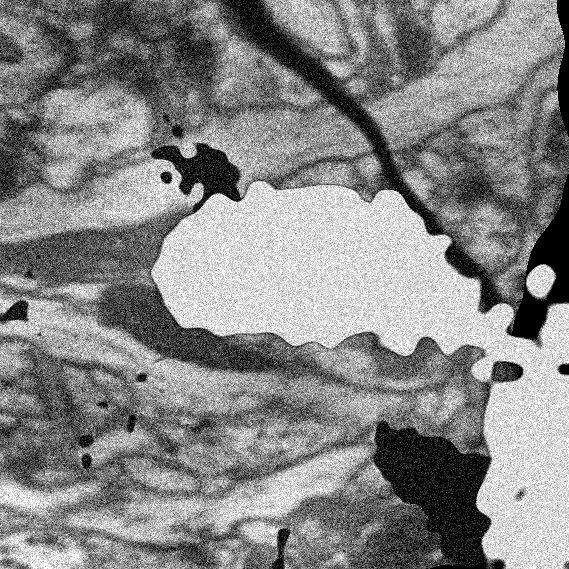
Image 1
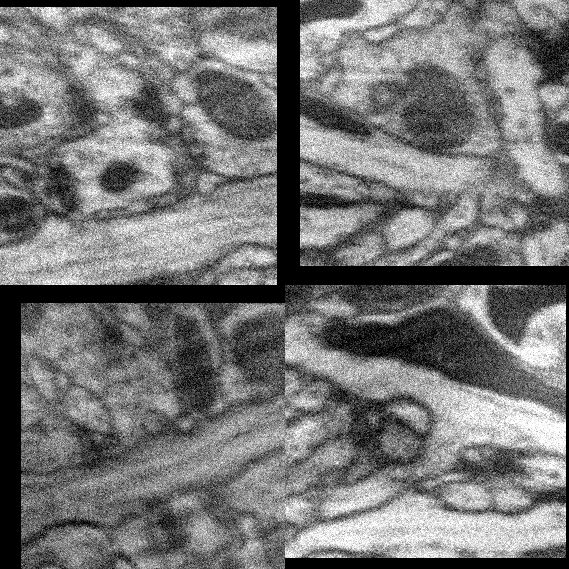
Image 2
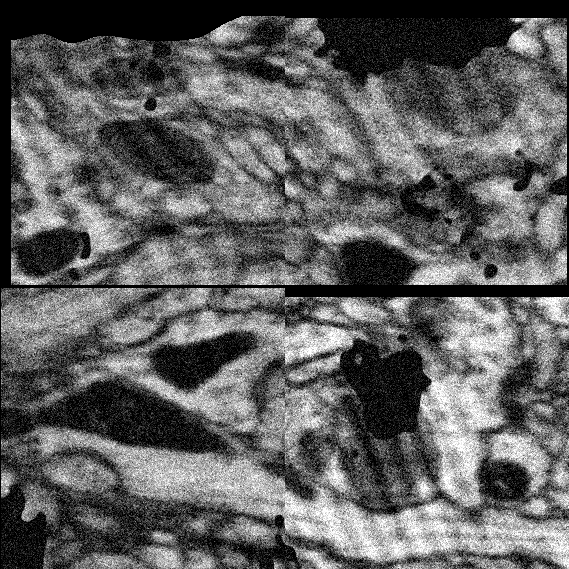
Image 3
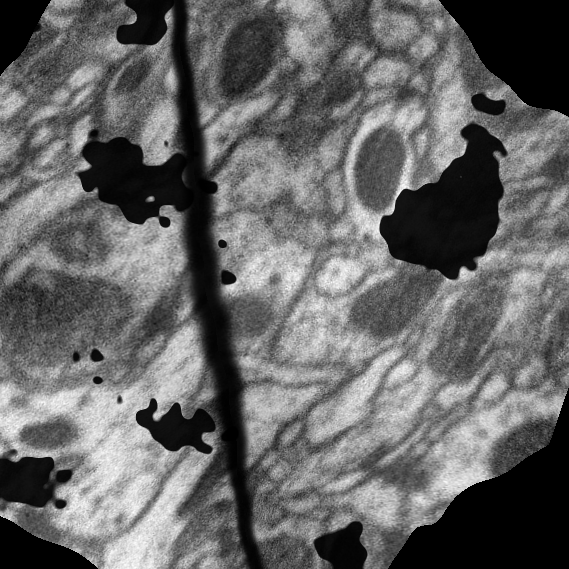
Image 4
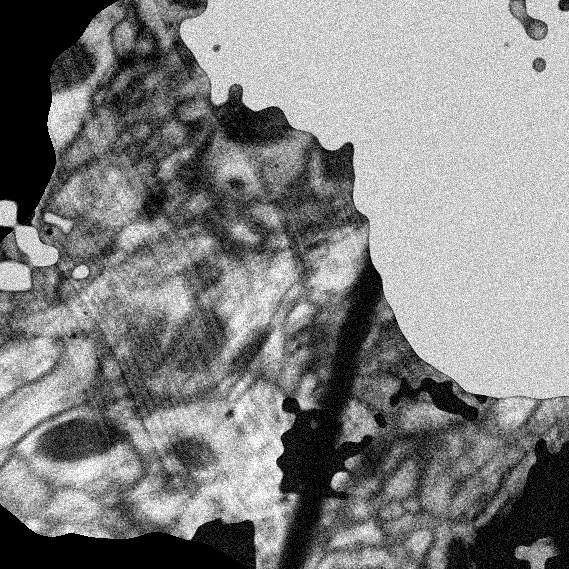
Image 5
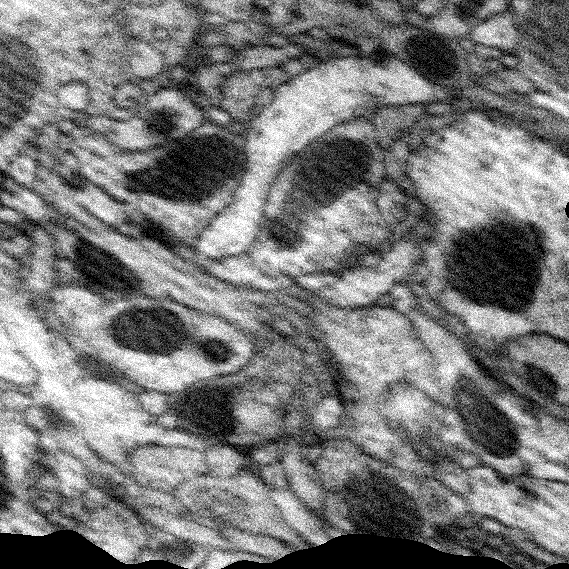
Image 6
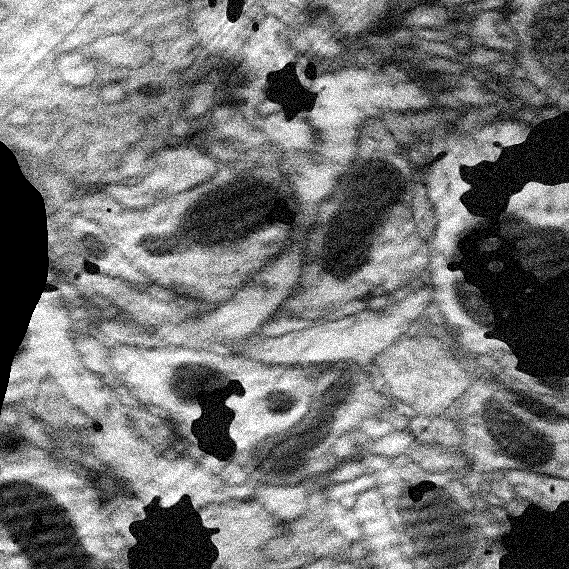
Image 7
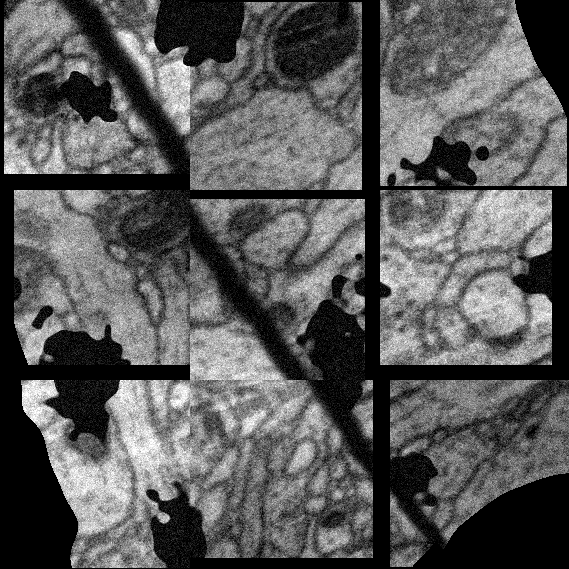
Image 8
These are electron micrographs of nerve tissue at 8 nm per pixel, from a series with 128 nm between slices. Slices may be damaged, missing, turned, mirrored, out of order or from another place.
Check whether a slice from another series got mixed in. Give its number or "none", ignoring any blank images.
8

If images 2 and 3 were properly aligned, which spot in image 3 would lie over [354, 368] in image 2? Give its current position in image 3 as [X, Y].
[10, 445]

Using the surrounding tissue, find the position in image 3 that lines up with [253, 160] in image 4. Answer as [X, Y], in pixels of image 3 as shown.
[120, 325]

